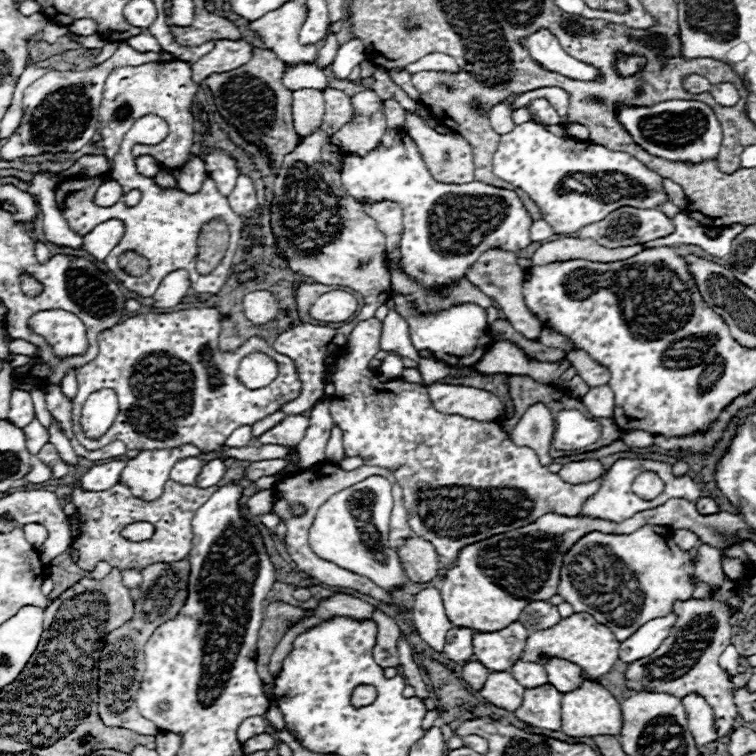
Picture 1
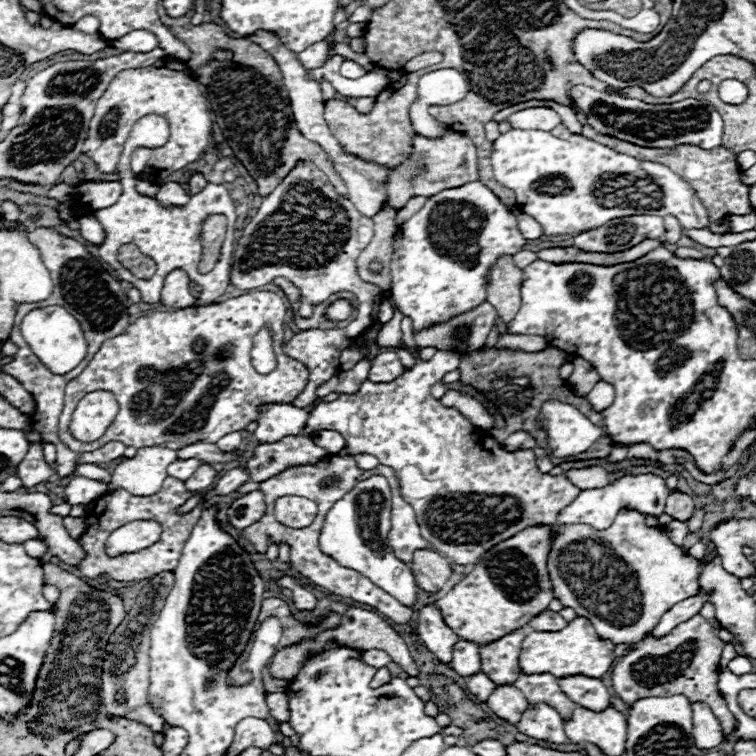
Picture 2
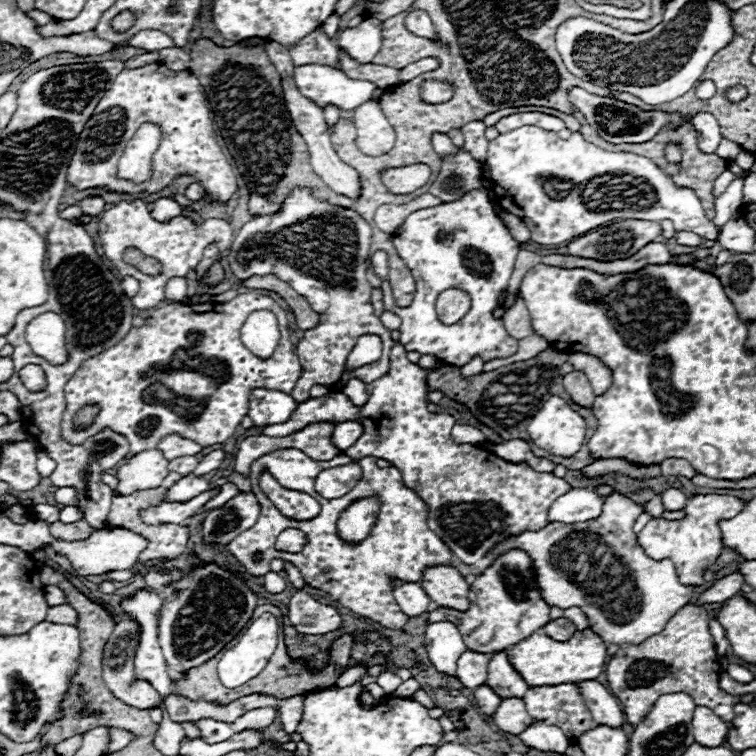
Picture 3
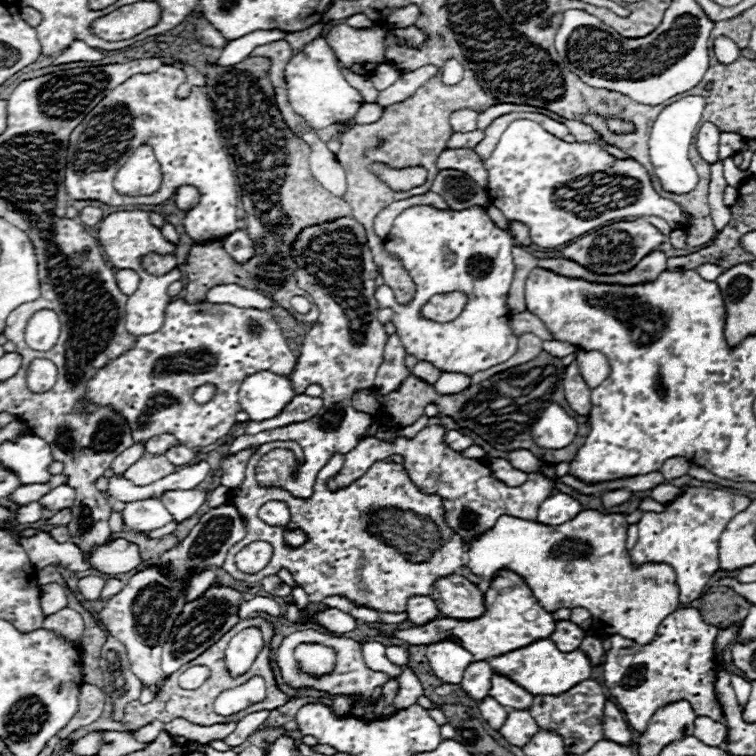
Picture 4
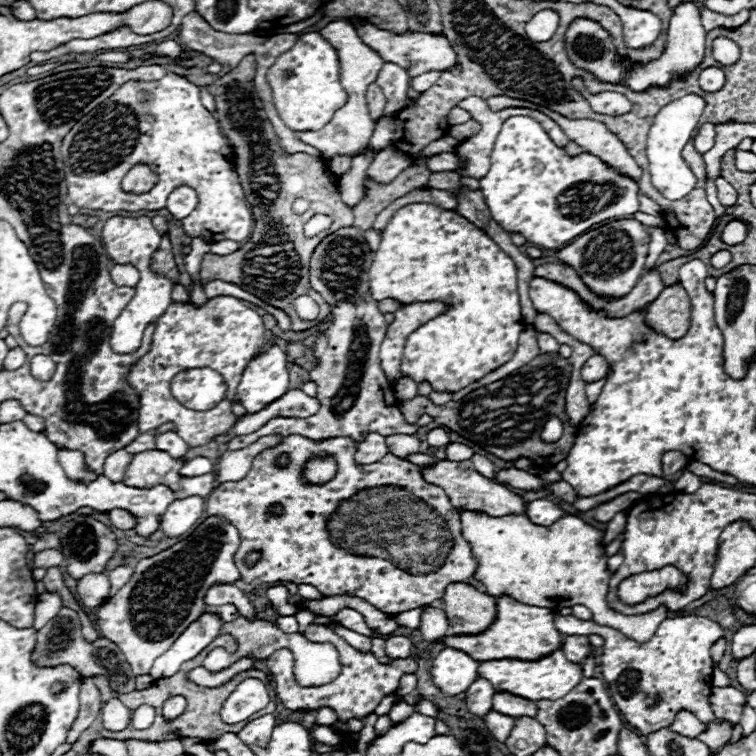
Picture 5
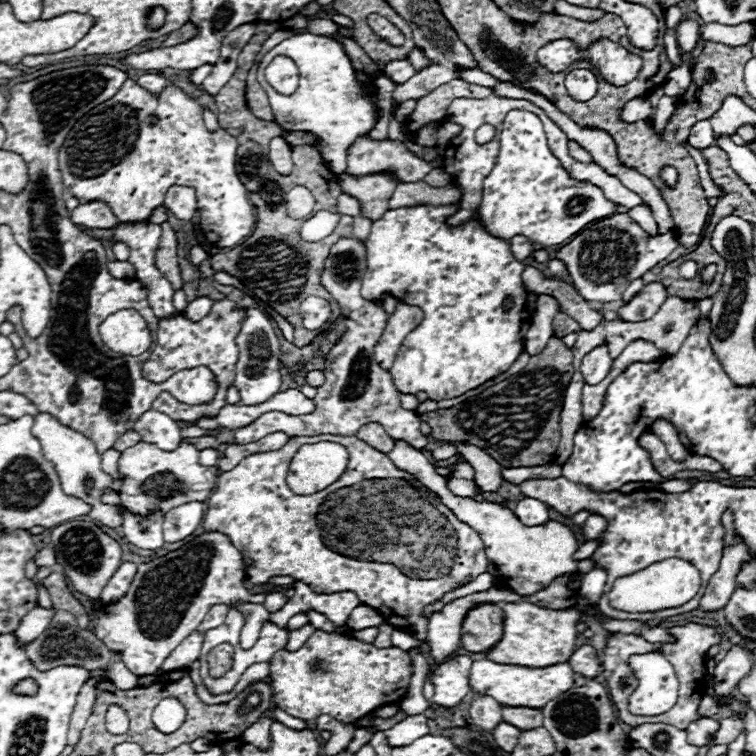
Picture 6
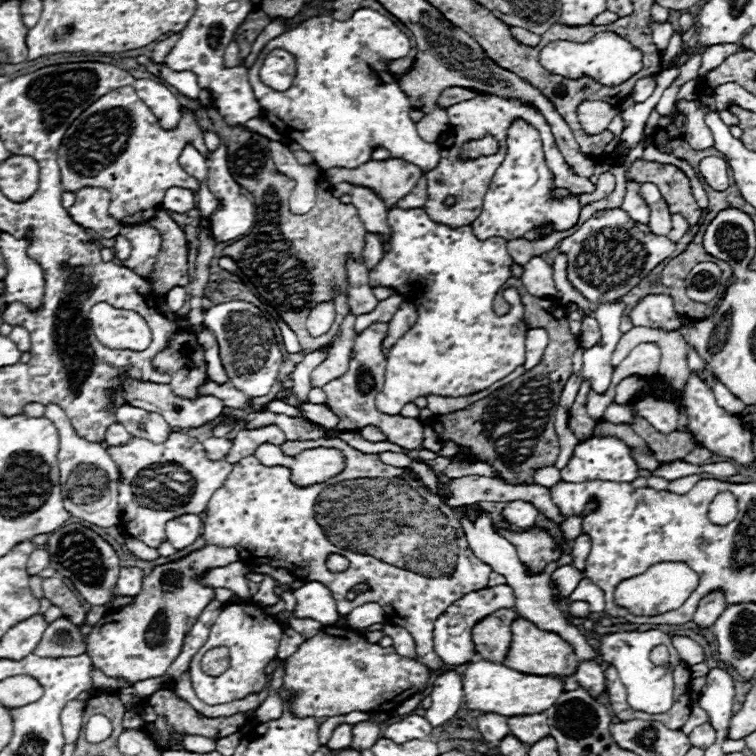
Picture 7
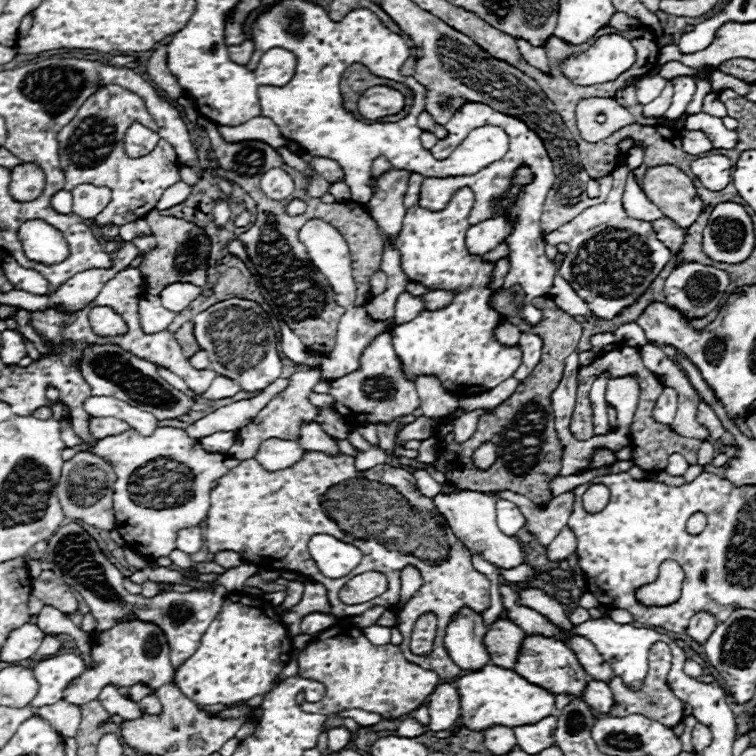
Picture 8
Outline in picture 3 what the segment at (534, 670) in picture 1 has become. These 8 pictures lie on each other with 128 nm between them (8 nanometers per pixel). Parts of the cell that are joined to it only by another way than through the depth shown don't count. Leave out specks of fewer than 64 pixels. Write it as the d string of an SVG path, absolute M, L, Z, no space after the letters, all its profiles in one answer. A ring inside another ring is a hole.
M560 684L558 688L528 688L526 696L524 696L528 714L538 720L538 722L546 722L546 724L556 724L558 728L562 728L562 732L572 738L570 742L576 744L576 740L588 732L594 726L592 714L586 708L586 702L580 694L580 688L576 684Z

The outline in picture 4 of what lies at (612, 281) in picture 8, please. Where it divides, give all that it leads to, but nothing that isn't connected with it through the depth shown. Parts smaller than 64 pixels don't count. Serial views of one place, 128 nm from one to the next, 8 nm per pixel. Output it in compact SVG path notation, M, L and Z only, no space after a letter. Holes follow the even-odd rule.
M638 218L632 222L616 222L610 226L596 228L594 232L588 232L588 234L576 238L570 246L566 246L562 250L562 254L566 260L578 262L580 266L588 268L590 272L612 276L618 272L632 270L644 256L648 256L652 250L656 250L656 246L660 246L666 240L668 240L668 236L664 236L658 228L654 228L646 220Z

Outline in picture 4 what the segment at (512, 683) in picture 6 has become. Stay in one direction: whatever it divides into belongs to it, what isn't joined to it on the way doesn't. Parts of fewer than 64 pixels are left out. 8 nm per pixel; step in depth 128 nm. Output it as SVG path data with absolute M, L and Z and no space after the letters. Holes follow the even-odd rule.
M540 640L536 644L530 644L528 648L520 648L516 652L508 652L496 658L486 660L490 668L500 674L508 676L512 682L522 686L526 692L534 696L558 696L568 692L572 686L576 686L582 680L588 680L592 674L590 660L582 650L576 652L560 652L552 640Z

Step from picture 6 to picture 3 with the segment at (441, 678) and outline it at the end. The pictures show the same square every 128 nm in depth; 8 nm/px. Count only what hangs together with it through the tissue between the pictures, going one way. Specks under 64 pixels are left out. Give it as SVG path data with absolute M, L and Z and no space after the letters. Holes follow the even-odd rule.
M428 624L424 632L428 660L438 672L456 676L456 662L466 652L466 644L454 624Z

